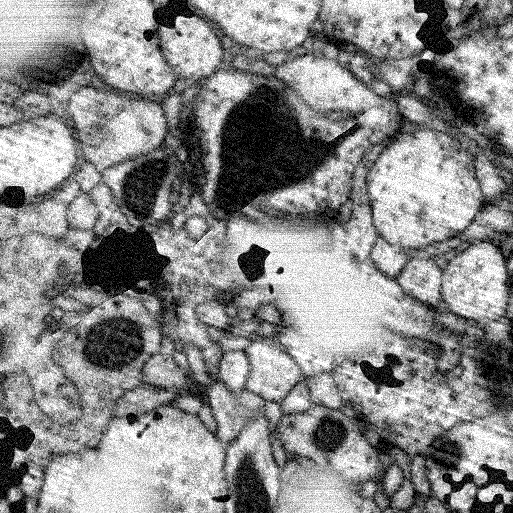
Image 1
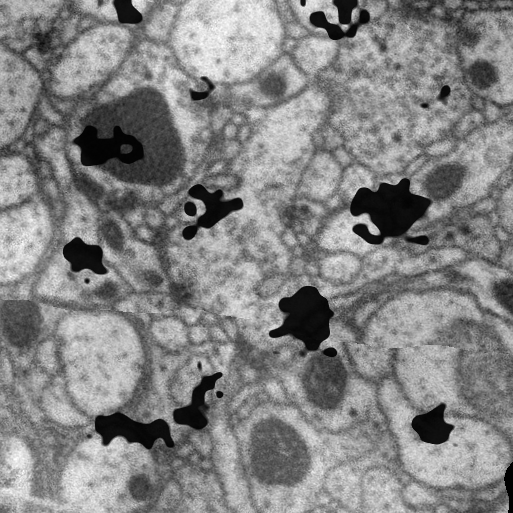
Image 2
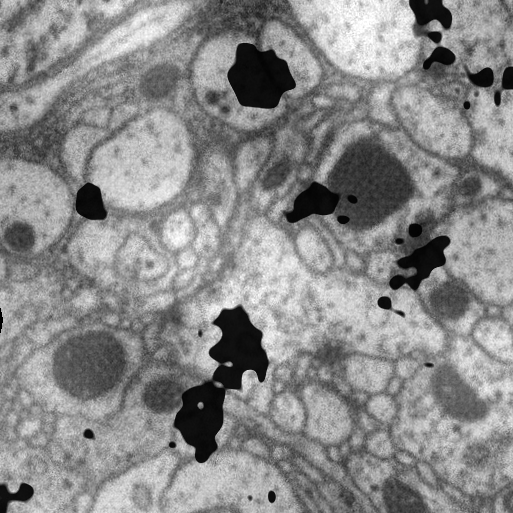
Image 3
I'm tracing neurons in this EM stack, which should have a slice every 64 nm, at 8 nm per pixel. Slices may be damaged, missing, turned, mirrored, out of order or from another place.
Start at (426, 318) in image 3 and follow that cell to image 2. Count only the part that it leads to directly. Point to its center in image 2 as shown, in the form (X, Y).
(217, 265)

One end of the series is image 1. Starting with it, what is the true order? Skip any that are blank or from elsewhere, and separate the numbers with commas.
1, 2, 3

